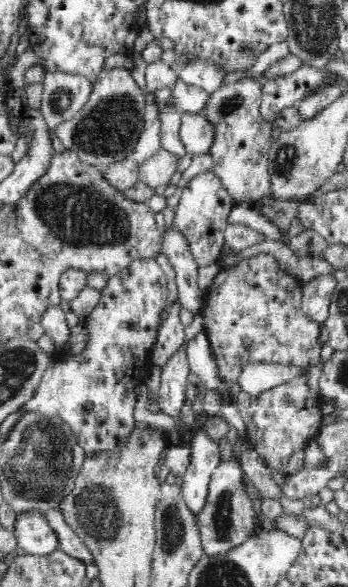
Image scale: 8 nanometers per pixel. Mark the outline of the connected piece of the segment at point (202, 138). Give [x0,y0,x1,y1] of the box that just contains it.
[179,112,213,155]

